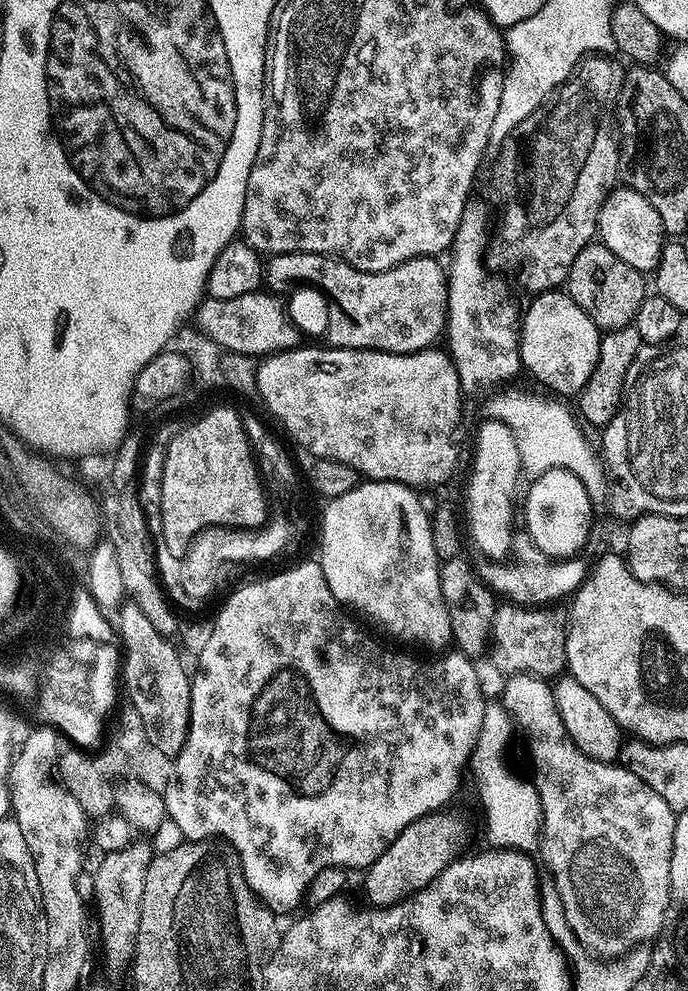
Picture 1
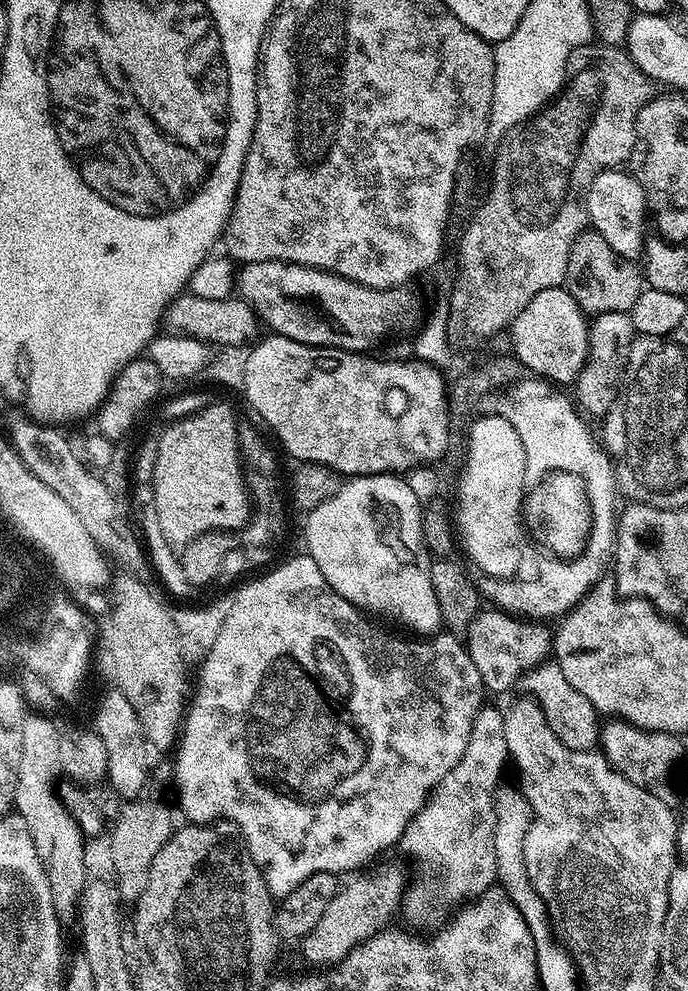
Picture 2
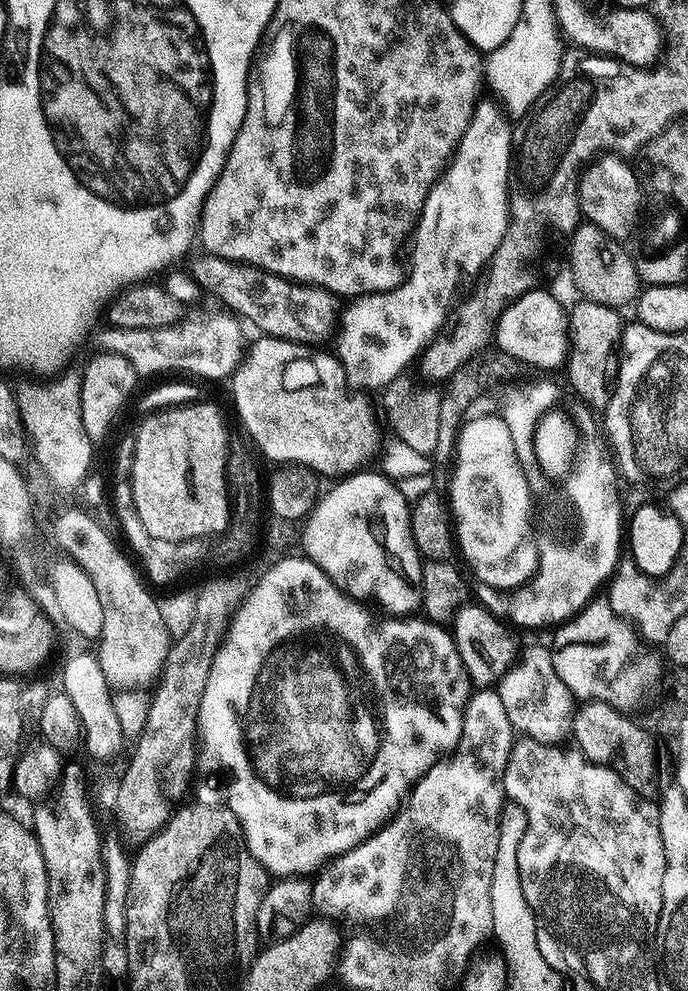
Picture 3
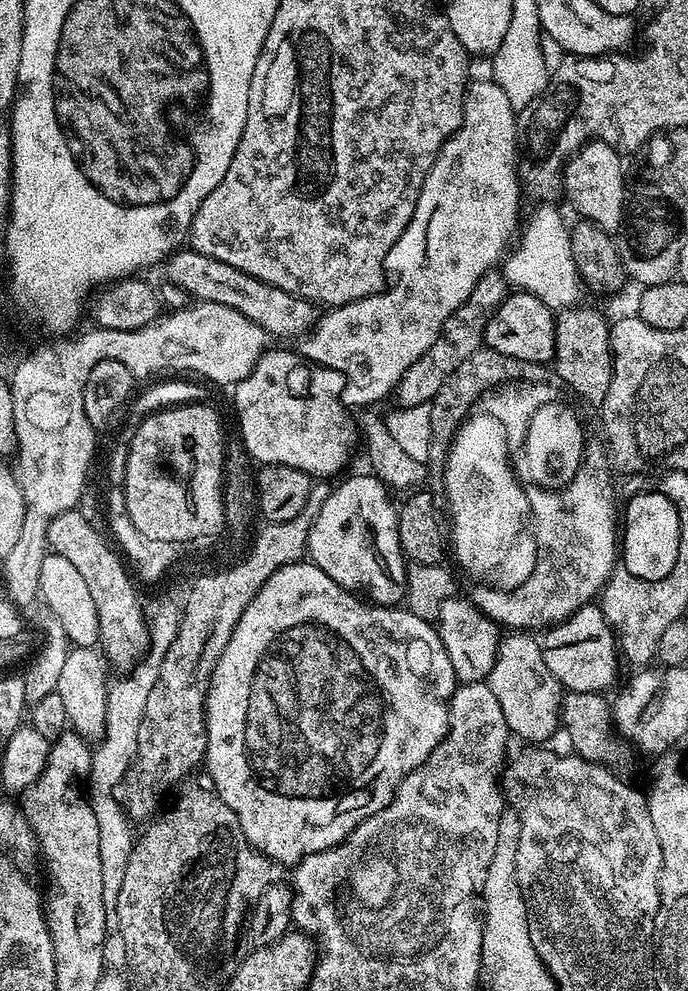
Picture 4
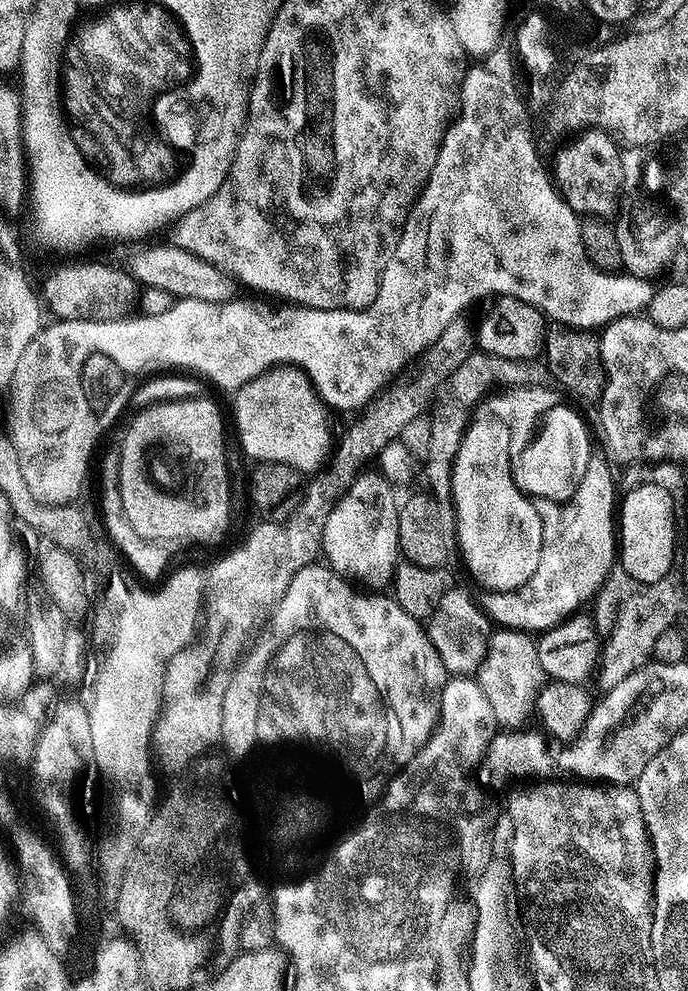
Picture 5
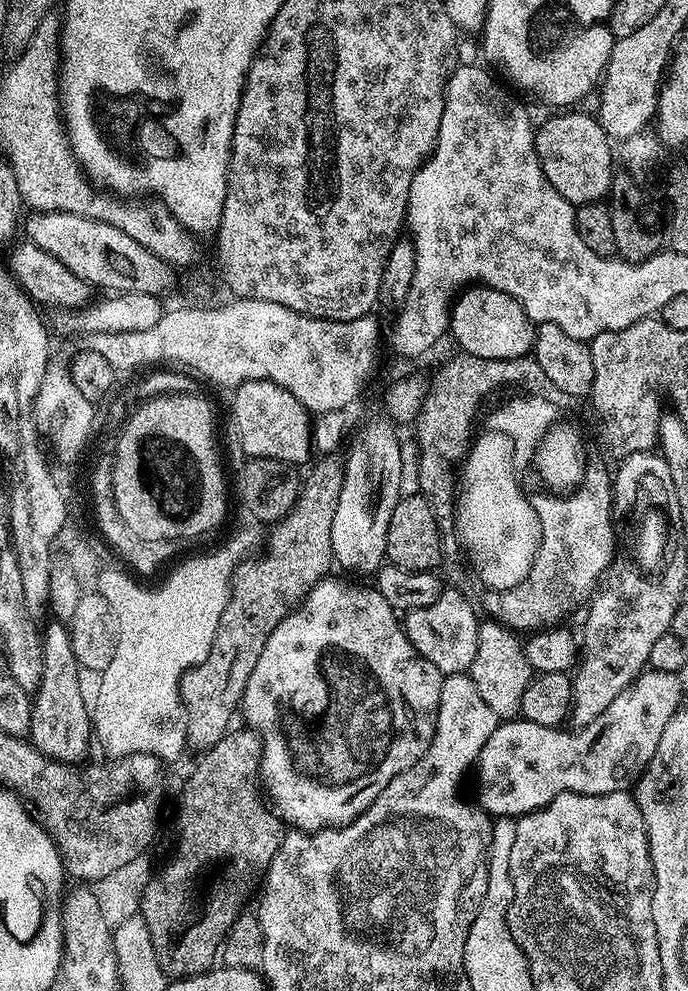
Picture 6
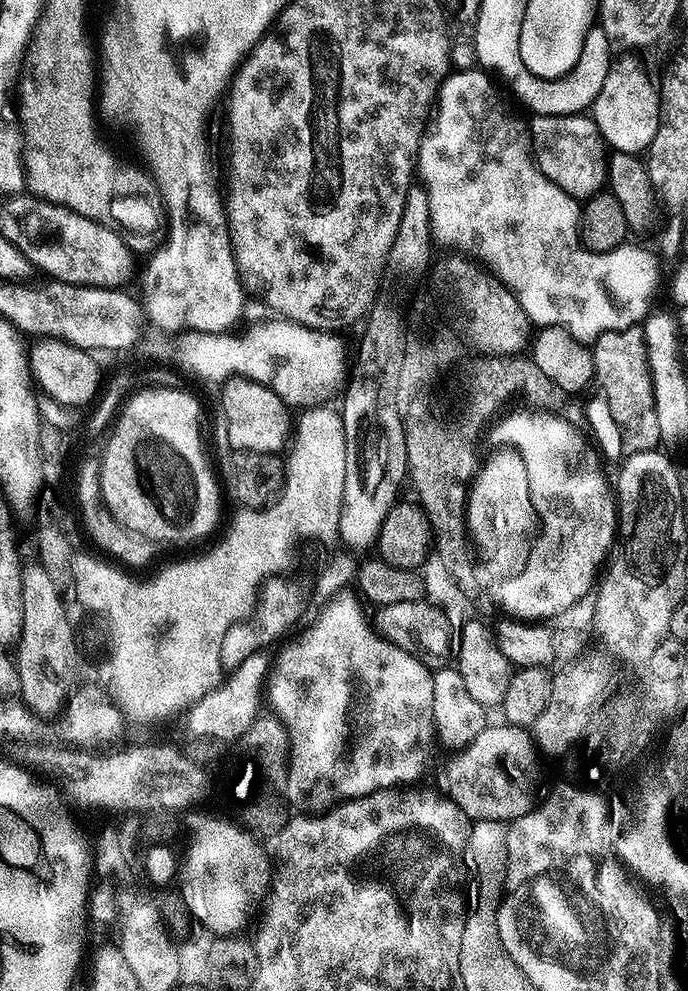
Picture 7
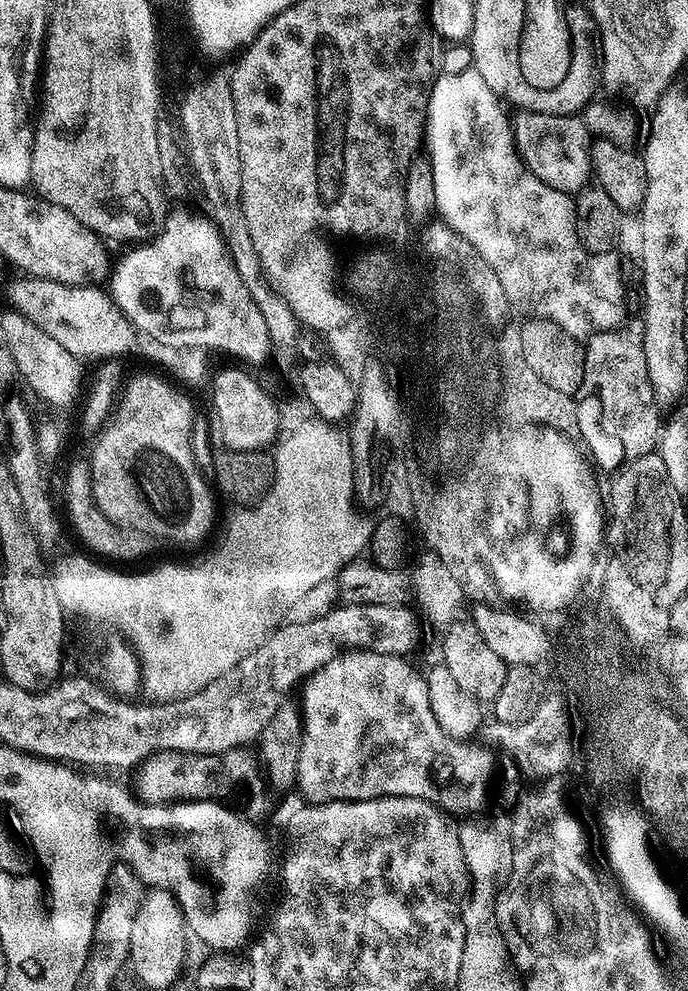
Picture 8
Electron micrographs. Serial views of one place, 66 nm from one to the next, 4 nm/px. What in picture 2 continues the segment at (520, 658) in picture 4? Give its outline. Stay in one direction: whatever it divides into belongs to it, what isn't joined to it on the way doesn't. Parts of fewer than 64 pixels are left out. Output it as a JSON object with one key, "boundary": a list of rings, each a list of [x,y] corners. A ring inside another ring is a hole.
{"boundary":[[[554,662],[537,664],[535,668],[524,673],[522,677],[523,690],[529,697],[536,701],[536,705],[542,710],[545,722],[554,730],[554,734],[570,750],[575,752],[592,752],[597,747],[602,725],[601,717],[598,715],[594,705],[570,682],[566,682],[566,674]]]}

